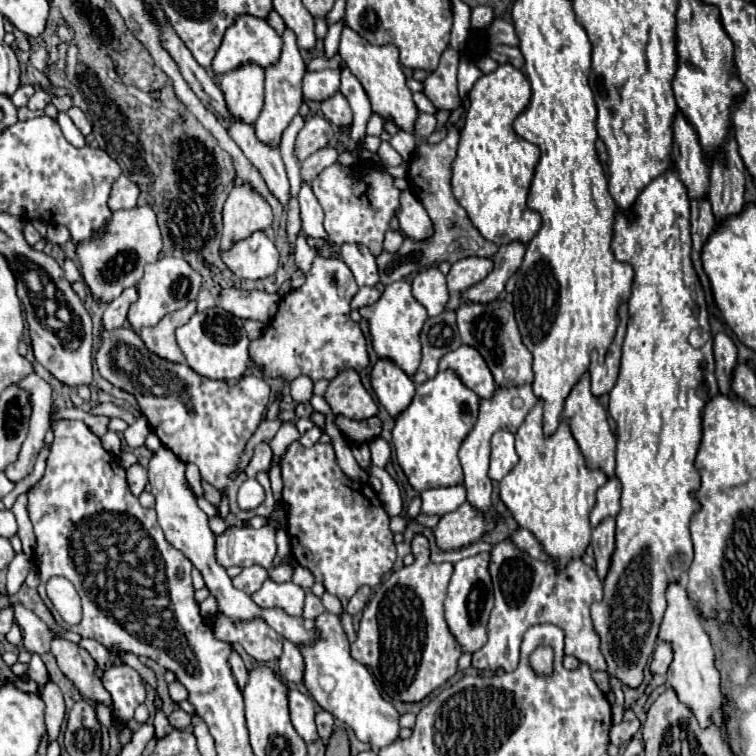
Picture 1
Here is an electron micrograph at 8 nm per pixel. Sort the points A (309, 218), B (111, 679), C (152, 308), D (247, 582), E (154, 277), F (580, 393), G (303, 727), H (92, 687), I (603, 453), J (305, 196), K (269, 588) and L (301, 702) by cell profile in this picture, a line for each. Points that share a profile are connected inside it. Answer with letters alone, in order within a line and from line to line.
A J
B
C E
D
F I
G L
H
K

